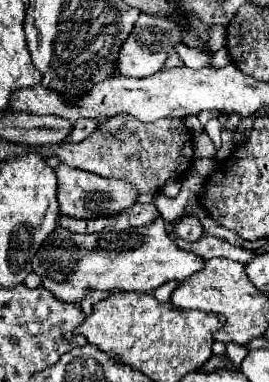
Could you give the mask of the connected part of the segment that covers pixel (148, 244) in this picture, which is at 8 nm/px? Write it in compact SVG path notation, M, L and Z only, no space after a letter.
M162 218L148 226L124 232L76 234L58 226L32 258L32 270L42 278L42 286L62 302L72 302L72 298L78 302L90 290L154 292L164 282L186 280L194 272L200 272L204 264L206 260L196 252L178 248L166 234Z

